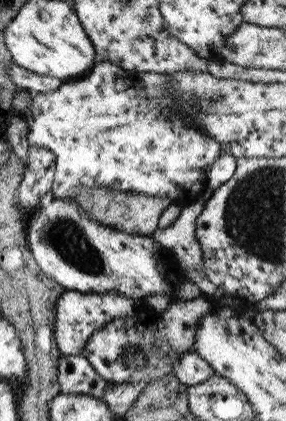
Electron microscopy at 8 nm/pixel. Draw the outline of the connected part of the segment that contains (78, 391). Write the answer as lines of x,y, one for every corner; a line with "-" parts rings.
81,355
60,356
56,368
60,394
89,395
99,398
110,382
102,379

